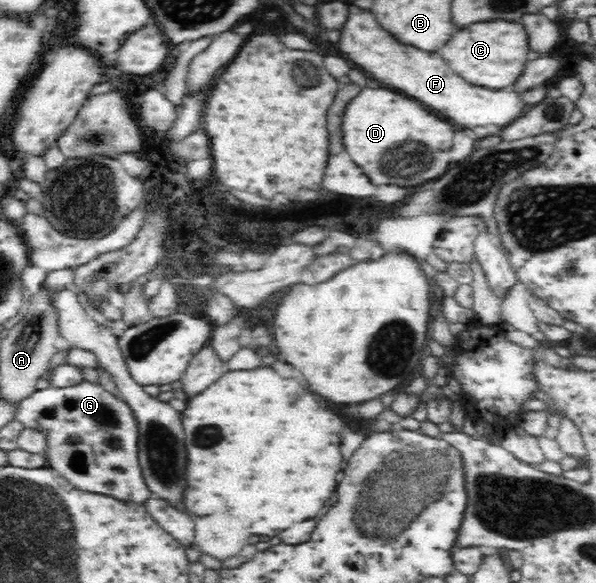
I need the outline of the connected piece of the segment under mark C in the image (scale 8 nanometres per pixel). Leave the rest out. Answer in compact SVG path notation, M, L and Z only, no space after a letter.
M496 20L478 26L466 26L458 34L454 34L454 38L438 49L437 53L460 78L464 78L471 85L502 90L512 87L516 78L522 74L528 60L516 58L528 54L528 38L522 24Z

